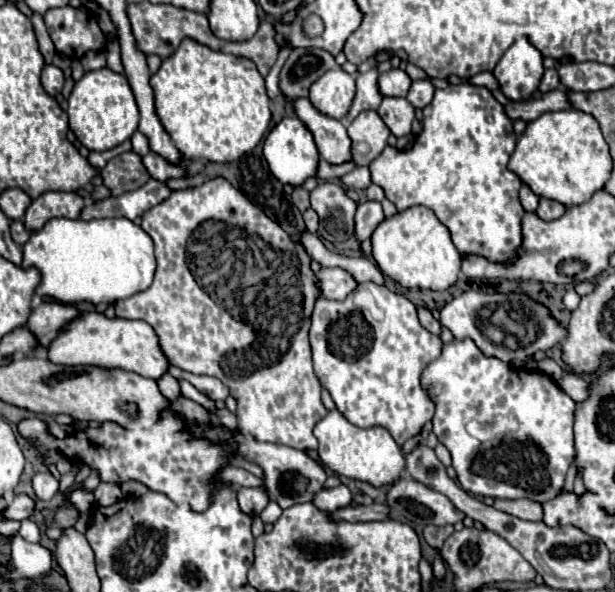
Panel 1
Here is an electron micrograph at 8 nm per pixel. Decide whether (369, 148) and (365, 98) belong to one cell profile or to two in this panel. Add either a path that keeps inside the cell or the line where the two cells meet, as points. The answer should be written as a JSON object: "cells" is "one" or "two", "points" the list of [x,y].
{"cells":"two","points":[[347,124],[352,123],[352,120],[355,120],[358,117],[358,114],[361,114],[364,110],[377,111]]}

